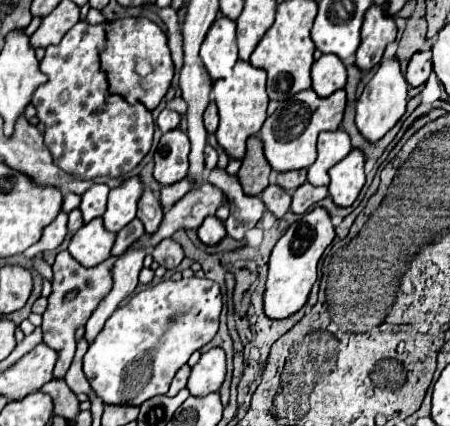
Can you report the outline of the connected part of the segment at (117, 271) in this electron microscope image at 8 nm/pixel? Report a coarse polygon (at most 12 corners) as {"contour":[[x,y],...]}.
{"contour":[[145,250],[115,262],[113,290],[85,324],[93,344],[107,318],[137,288]]}

